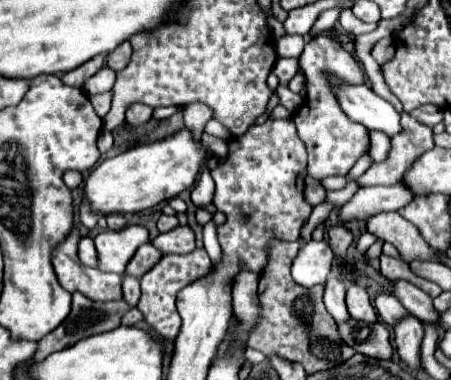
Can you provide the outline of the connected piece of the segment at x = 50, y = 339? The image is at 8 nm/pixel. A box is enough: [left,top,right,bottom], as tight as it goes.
[34,292,130,362]

